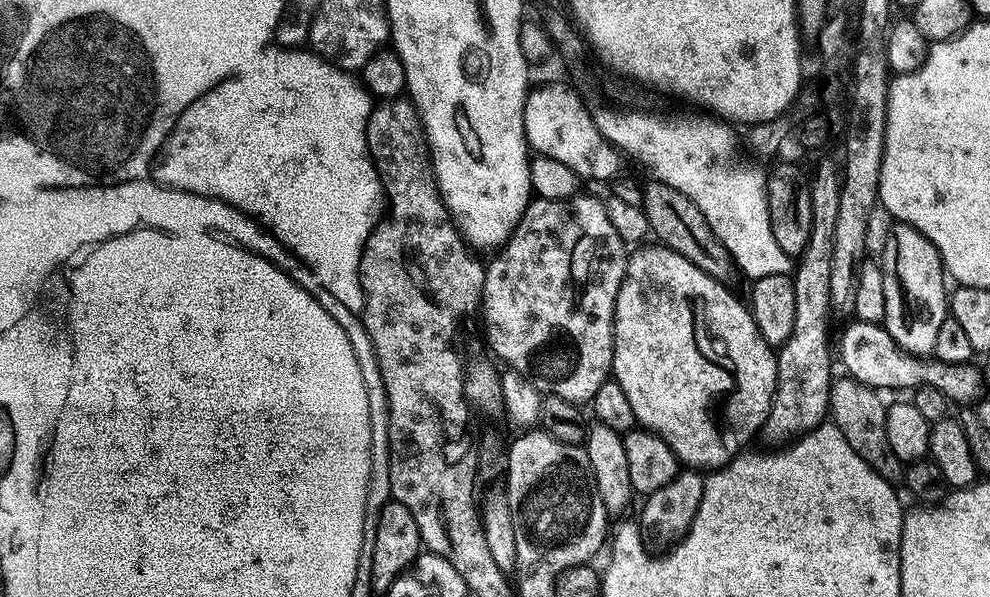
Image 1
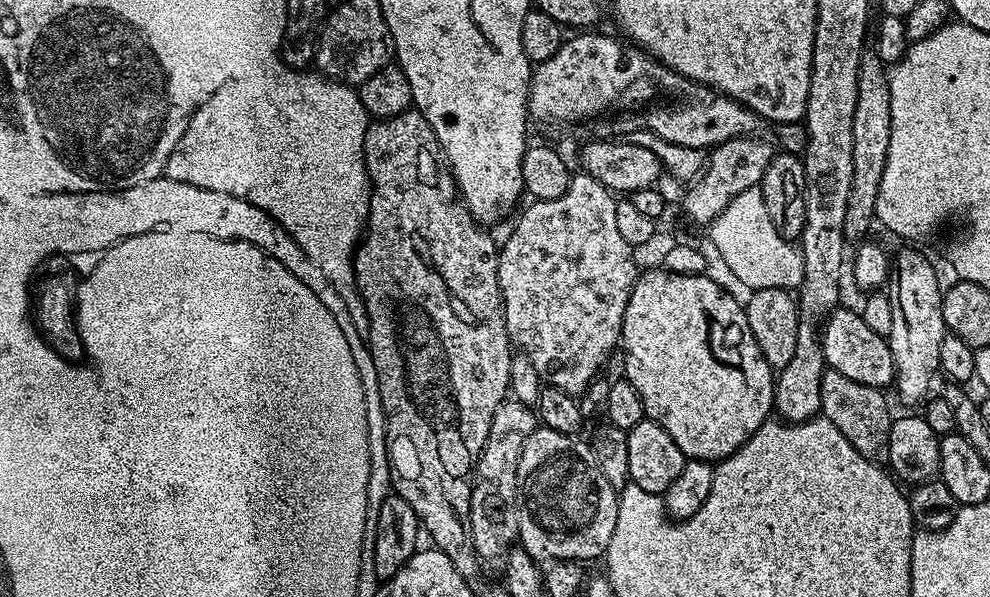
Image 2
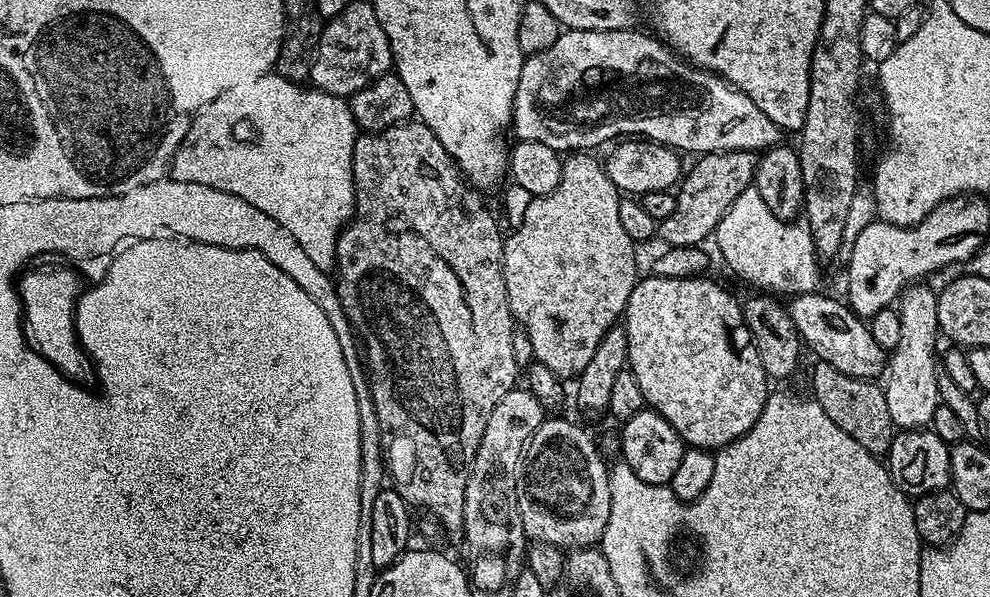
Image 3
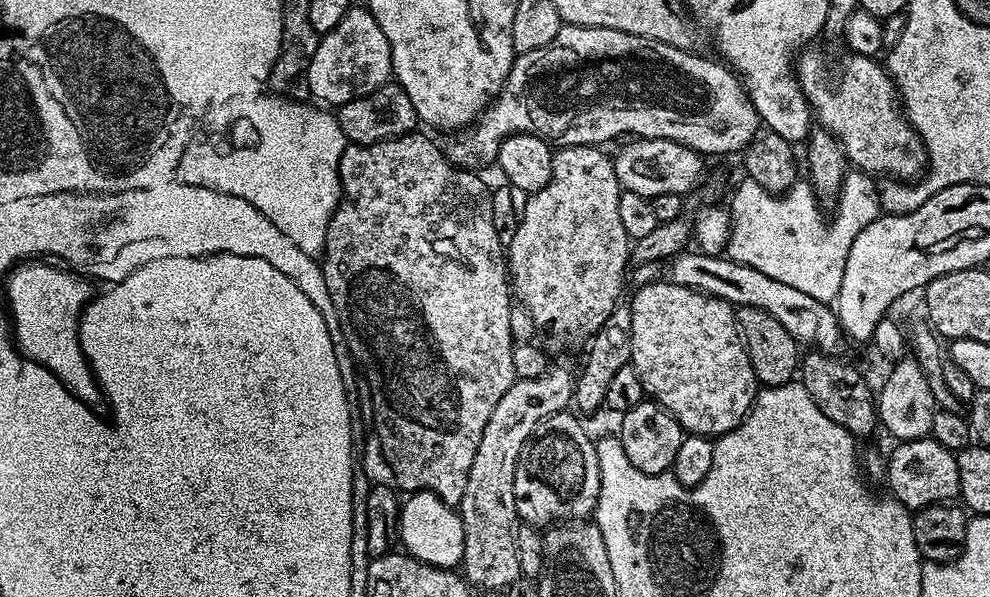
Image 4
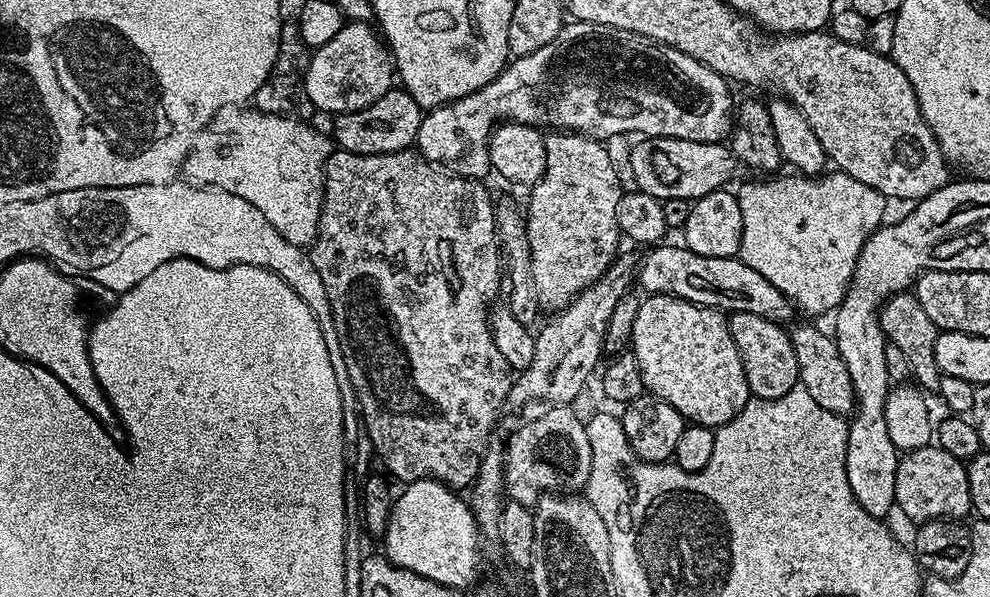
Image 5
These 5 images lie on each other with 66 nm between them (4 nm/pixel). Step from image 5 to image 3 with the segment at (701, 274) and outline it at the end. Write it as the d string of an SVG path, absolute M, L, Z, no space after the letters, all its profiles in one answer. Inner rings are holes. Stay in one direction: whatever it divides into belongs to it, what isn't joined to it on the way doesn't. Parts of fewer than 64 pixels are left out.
M823 291L804 292L787 301L786 307L794 326L798 330L803 347L808 348L821 364L834 366L834 370L842 370L842 374L850 374L859 380L877 379L876 375L886 368L886 353L878 342L874 342L874 334L870 334L867 323L857 316L847 303L835 300L832 296L823 296Z

